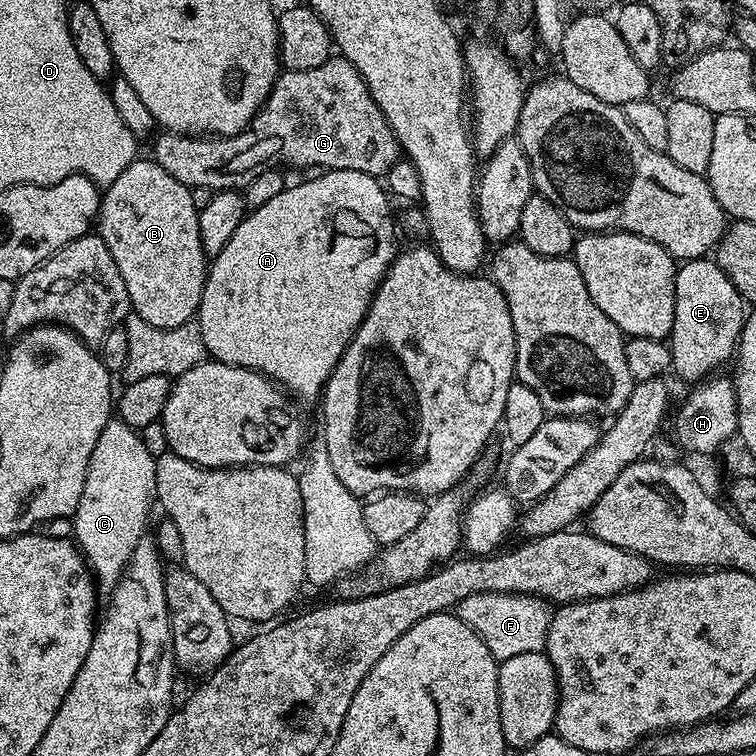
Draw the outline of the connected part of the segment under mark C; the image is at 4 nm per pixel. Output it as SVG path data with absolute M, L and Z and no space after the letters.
M119 418L109 420L98 442L94 442L82 498L74 513L74 540L101 589L113 588L124 573L134 543L132 523L136 520L136 492L153 491L155 464L156 457L142 446L139 431L126 426Z

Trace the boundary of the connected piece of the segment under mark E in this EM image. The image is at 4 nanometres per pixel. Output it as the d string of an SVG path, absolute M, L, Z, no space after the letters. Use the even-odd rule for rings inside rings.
M712 258L686 260L677 267L674 298L671 371L691 382L707 380L736 355L736 345L744 329L746 301Z

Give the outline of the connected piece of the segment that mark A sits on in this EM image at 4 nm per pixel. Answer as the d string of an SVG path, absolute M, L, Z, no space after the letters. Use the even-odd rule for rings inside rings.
M337 168L321 171L313 176L316 176L313 180L304 180L301 184L289 183L282 190L282 194L270 198L270 202L251 209L245 215L238 230L234 230L233 236L230 237L230 242L222 246L219 254L211 257L198 313L202 341L205 342L205 348L211 359L221 360L223 364L236 364L240 368L252 368L255 372L279 382L293 397L301 396L304 400L312 400L315 396L317 399L323 393L330 374L342 358L345 346L351 342L358 326L364 321L368 306L372 303L372 295L398 255L398 247L396 248L398 228L395 223L392 225L392 212L388 209L390 196L385 185L377 177L362 174L358 170Z

